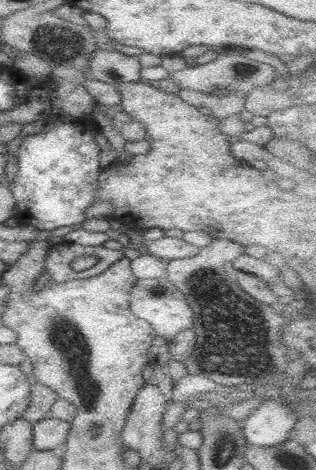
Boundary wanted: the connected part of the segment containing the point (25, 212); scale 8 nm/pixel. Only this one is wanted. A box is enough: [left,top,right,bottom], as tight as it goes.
[11,109,99,231]

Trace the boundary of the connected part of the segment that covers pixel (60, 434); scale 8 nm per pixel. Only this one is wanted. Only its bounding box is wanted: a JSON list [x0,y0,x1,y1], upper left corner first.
[32,416,70,452]

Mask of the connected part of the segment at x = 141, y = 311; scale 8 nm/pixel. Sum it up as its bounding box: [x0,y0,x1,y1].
[129,278,192,342]

